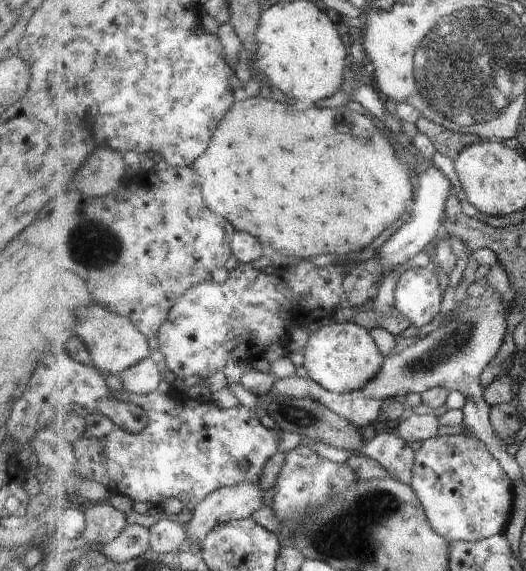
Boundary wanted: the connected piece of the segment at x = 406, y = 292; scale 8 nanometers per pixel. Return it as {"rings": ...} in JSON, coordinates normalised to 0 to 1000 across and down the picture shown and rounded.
{"rings":[[[800,464],[774,473],[759,490],[747,546],[760,548],[793,574],[806,573],[837,552],[842,518],[831,476]]]}

